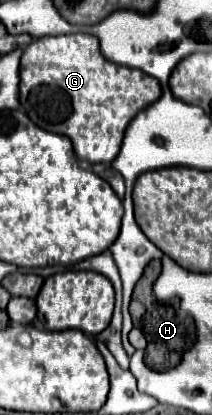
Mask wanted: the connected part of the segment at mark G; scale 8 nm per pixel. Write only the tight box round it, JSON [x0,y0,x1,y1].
[19,34,161,162]

